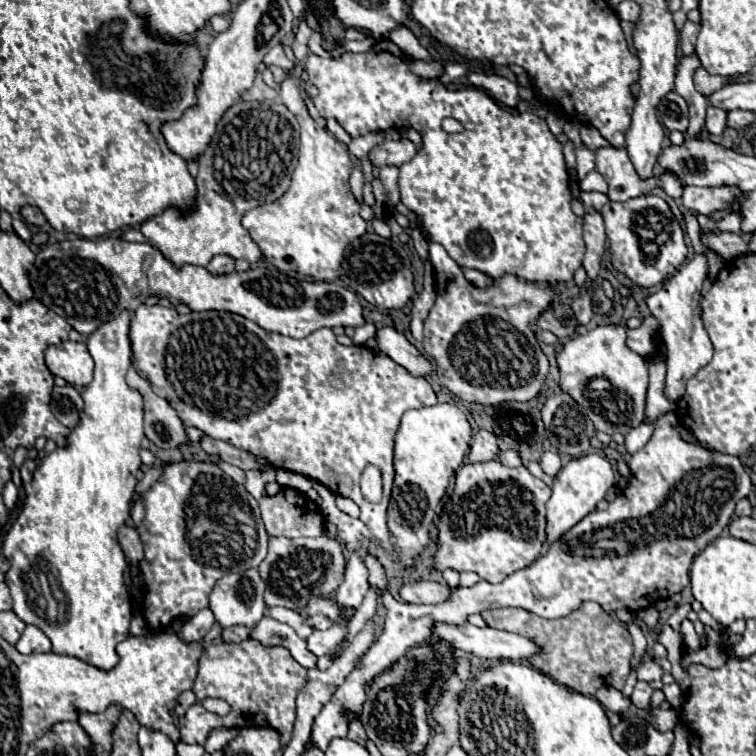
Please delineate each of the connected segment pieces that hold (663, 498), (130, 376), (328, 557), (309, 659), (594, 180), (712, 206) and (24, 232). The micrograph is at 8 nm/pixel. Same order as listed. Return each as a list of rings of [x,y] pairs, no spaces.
[[[665,412],[665,416],[653,424],[653,436],[649,444],[633,454],[633,470],[627,488],[609,504],[607,510],[595,510],[587,514],[579,524],[575,524],[555,544],[551,544],[547,554],[537,558],[537,562],[533,562],[529,568],[507,576],[499,584],[481,580],[471,588],[457,586],[445,602],[429,606],[397,602],[391,596],[385,570],[369,548],[369,528],[359,518],[351,518],[341,512],[335,506],[335,494],[323,484],[315,482],[313,488],[323,498],[321,510],[327,520],[335,524],[339,542],[345,544],[349,554],[355,550],[365,550],[363,564],[369,570],[369,584],[379,590],[387,608],[387,620],[377,642],[361,658],[361,666],[357,666],[345,678],[345,684],[337,688],[337,692],[315,718],[309,742],[325,750],[333,738],[345,736],[345,732],[349,732],[349,720],[359,720],[361,716],[367,696],[367,692],[361,692],[361,688],[395,664],[407,648],[423,642],[429,636],[433,622],[465,624],[469,614],[499,606],[525,608],[543,618],[563,618],[571,610],[579,608],[585,600],[601,604],[605,612],[619,608],[637,612],[689,586],[689,568],[693,558],[723,532],[733,516],[735,504],[741,498],[747,498],[753,484],[739,458],[721,452],[709,452],[699,444],[685,442],[677,432],[678,423],[675,412]]]
[[[129,368],[127,376],[125,376],[129,388],[137,390],[143,396],[145,402],[145,436],[159,448],[171,450],[181,446],[183,442],[187,442],[187,434],[185,434],[185,424],[181,422],[181,418],[177,416],[177,412],[169,406],[167,400],[163,400],[161,396],[157,396],[149,382],[145,378],[141,378],[133,368]]]
[[[329,536],[319,538],[269,538],[267,558],[259,564],[259,576],[267,582],[265,604],[267,608],[283,606],[291,610],[303,610],[313,596],[331,596],[345,574],[343,546]]]
[[[265,614],[251,630],[249,634],[253,640],[265,644],[265,646],[283,646],[291,652],[291,656],[303,666],[303,668],[313,668],[315,662],[317,662],[317,656],[313,656],[309,650],[307,650],[307,644],[305,640],[301,640],[295,630],[289,626],[289,624],[283,624],[283,622],[277,622],[273,620],[269,614]]]
[[[591,170],[583,182],[581,182],[581,190],[585,192],[607,192],[607,184],[605,184],[605,178],[597,172],[597,170]]]
[[[689,186],[683,190],[683,206],[695,214],[709,214],[713,210],[727,208],[727,204],[733,200],[735,192],[741,192],[739,188],[731,186],[719,186],[719,188],[697,188]]]
[[[13,218],[13,232],[21,238],[21,240],[31,240],[31,232],[29,232],[29,226],[23,222],[23,218]]]

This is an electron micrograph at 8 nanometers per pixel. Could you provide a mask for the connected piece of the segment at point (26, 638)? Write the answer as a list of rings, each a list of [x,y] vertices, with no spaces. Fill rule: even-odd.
[[[27,626],[19,638],[19,642],[15,644],[15,648],[21,654],[31,654],[31,652],[49,652],[51,650],[51,642],[49,638],[37,628],[37,626]]]

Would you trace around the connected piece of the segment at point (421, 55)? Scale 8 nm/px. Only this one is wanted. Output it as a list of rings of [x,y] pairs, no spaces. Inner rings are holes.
[[[399,24],[397,28],[393,28],[393,32],[389,32],[389,38],[413,60],[431,60],[431,54],[419,44],[415,32],[409,26]]]

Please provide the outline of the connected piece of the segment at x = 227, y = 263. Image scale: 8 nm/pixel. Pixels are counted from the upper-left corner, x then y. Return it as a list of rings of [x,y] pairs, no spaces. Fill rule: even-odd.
[[[225,254],[215,256],[205,268],[213,274],[229,274],[229,272],[233,272],[233,258],[225,256]]]

